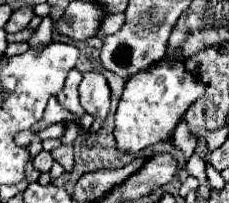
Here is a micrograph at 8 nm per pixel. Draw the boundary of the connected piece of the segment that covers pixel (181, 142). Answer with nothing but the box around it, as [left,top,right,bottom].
[173,120,195,162]

